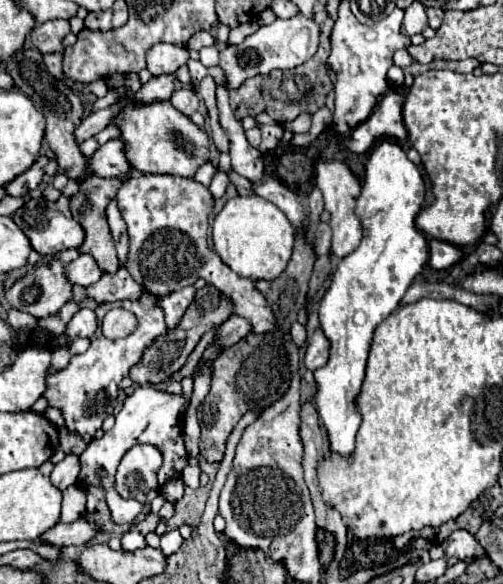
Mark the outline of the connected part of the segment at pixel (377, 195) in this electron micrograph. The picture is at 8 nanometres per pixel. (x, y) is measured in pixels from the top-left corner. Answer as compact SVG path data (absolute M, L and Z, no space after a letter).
M380 142L368 158L362 194L356 202L364 238L352 254L338 262L318 308L322 332L330 340L330 358L326 366L314 372L318 386L314 402L328 438L328 450L344 460L352 458L354 438L362 422L358 394L364 382L372 334L376 326L400 306L412 280L424 270L430 258L428 242L414 224L422 202L424 180L418 168L396 142Z

